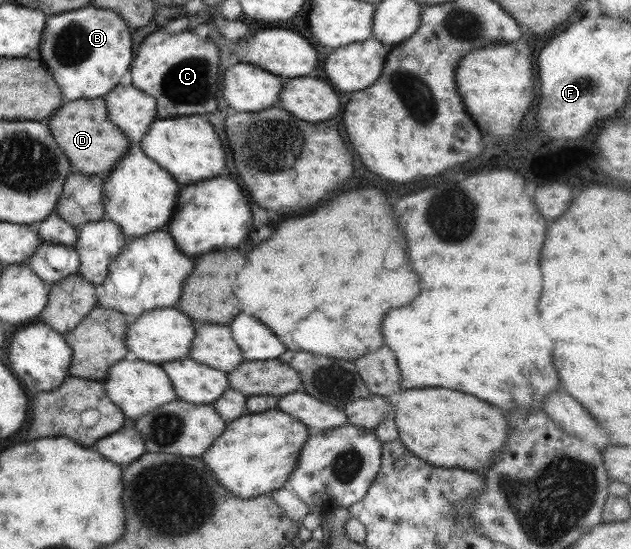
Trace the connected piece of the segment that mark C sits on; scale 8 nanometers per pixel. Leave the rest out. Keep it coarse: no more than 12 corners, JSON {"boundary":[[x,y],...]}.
{"boundary":[[154,31],[130,63],[155,119],[216,107],[218,52]]}

